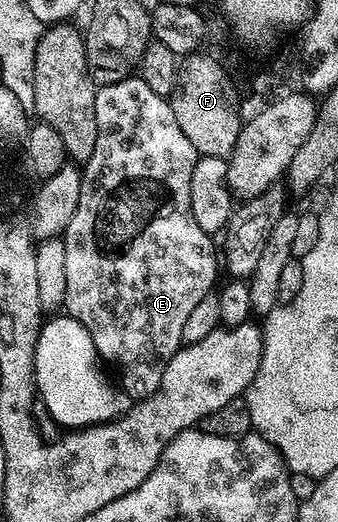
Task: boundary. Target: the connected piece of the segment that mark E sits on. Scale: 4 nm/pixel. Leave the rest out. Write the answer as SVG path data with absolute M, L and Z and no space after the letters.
M133 75L122 79L118 83L110 83L97 88L96 98L94 99L94 119L98 119L98 140L94 143L94 155L90 155L88 161L83 162L80 178L82 179L82 195L78 195L78 208L74 210L74 219L70 219L70 223L63 231L64 246L66 247L66 299L63 308L66 310L67 316L72 317L78 323L82 323L82 327L86 327L86 331L90 331L90 339L94 343L96 352L101 362L109 361L116 368L116 373L120 376L118 380L119 388L132 396L133 402L145 401L150 395L154 395L154 391L158 391L158 387L162 383L162 371L166 371L166 363L170 363L170 359L179 350L184 336L182 335L182 327L186 323L186 319L190 315L190 311L194 311L194 307L198 307L198 302L202 300L207 293L213 292L212 284L216 281L216 257L218 261L218 249L212 246L213 238L206 231L202 231L202 227L198 227L198 223L194 223L194 215L190 211L190 179L194 175L194 167L196 166L197 151L194 143L190 143L190 139L186 139L186 134L182 131L182 127L178 127L178 119L174 119L174 111L172 110L172 102L162 95L154 95L154 91L150 91L150 87L146 87L146 83L138 75Z

